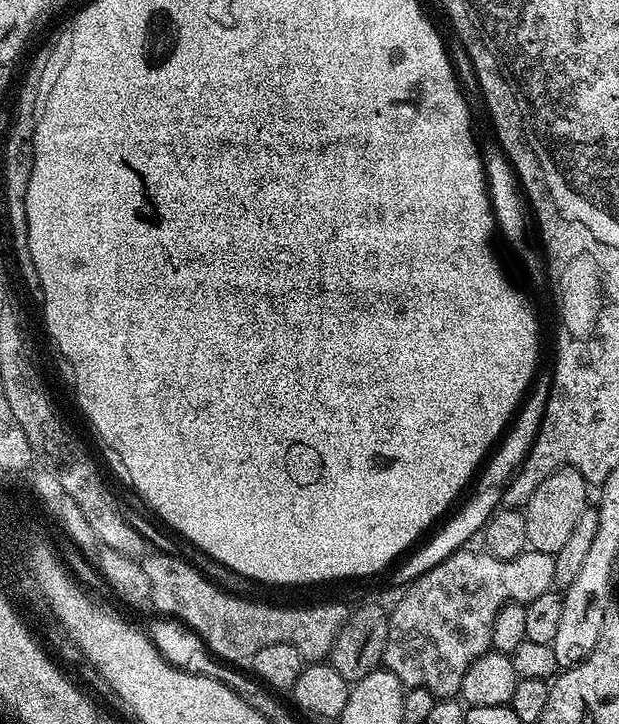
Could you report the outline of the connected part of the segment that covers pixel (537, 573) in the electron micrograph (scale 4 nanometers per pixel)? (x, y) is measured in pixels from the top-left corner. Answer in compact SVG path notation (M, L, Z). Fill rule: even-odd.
M461 550L455 552L452 556L448 556L438 566L434 566L425 572L423 576L419 576L407 585L404 597L397 602L393 608L390 608L388 617L388 637L386 638L386 650L384 651L383 667L387 671L392 672L404 685L405 689L425 688L436 698L452 698L459 693L460 683L466 674L466 670L478 659L483 652L489 651L492 648L492 627L494 626L494 618L498 618L498 610L502 610L502 606L509 602L513 604L523 604L527 606L531 600L538 598L538 594L549 591L553 587L552 579L554 578L554 562L555 555L550 552L533 552L525 550L522 555L513 560L503 560L502 558L494 558L486 550L480 552L468 552L469 550Z

